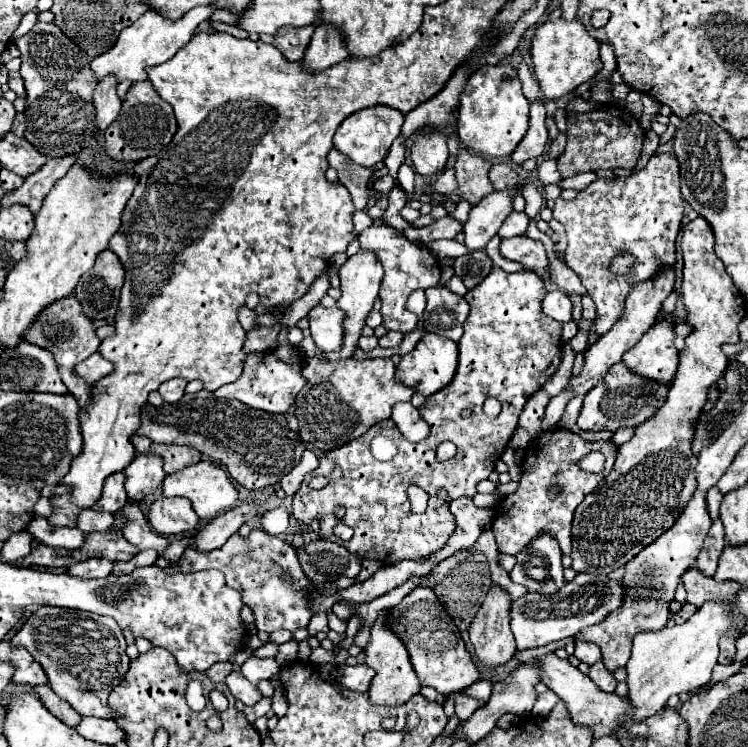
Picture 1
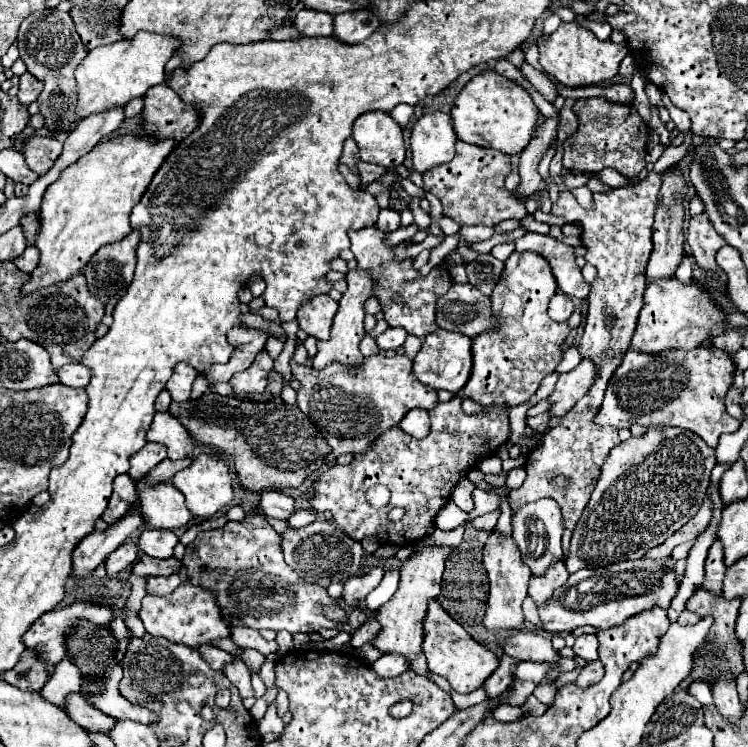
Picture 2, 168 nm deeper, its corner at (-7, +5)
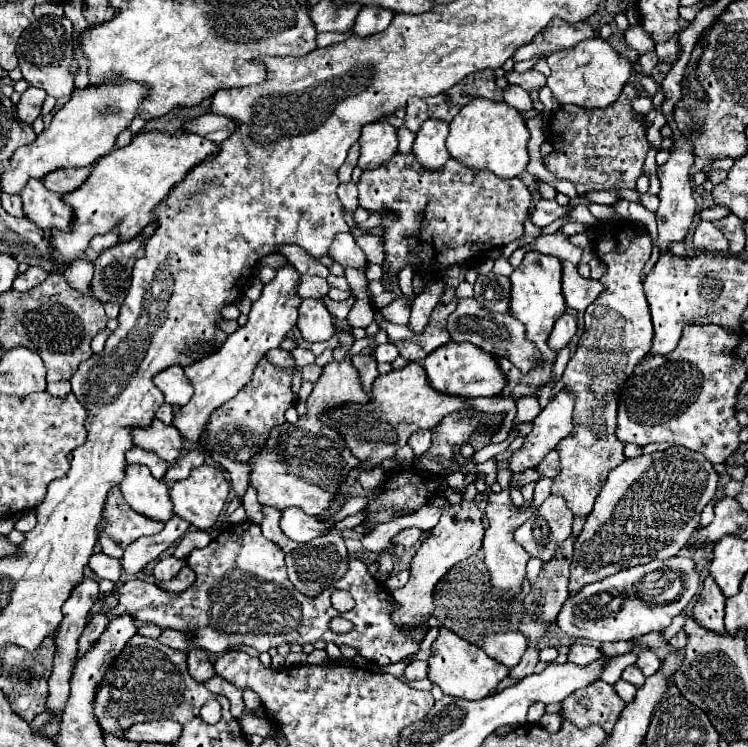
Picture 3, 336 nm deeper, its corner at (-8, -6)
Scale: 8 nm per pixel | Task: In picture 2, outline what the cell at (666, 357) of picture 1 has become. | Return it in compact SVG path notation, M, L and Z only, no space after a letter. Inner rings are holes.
M670 276L666 280L652 280L646 284L644 308L640 312L638 326L632 336L632 348L650 354L670 348L692 350L698 348L702 342L712 340L714 336L720 336L730 330L732 326L726 324L726 318L728 314L724 314L720 306L714 304L710 292L700 284L682 284L676 276Z

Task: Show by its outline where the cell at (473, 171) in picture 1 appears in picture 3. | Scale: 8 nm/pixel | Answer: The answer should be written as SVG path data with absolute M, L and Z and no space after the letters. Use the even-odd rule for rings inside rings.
M397 153L391 161L387 161L383 167L379 167L379 169L373 169L373 171L363 171L363 175L361 175L361 179L359 179L359 205L361 207L365 207L365 209L369 209L369 211L377 211L377 213L381 213L383 215L383 225L381 227L385 227L385 233L383 233L383 239L385 239L385 271L389 271L389 275L397 275L399 273L399 269L411 259L413 263L415 263L415 273L429 273L429 275L437 275L443 267L449 267L449 265L455 265L455 263L463 263L463 261L471 261L471 263L477 263L477 261L481 261L481 259L485 259L485 251L489 251L489 249L495 249L495 247L503 247L503 245L507 245L507 243L511 243L513 239L517 239L517 237L521 237L523 235L523 221L525 221L525 215L527 215L527 209L529 209L529 203L531 203L531 193L529 193L529 189L523 185L523 181L519 179L519 177L515 177L515 179L499 179L497 175L491 175L491 171L475 171L473 167L463 167L463 163L459 163L457 159L449 159L447 163L445 163L445 167L441 169L441 171L425 171L419 163L417 163L417 159L415 159L415 155L411 153L411 155L401 155L401 153ZM383 205L387 205L393 213L395 213L395 219L391 219L391 217L387 217L385 213L383 213Z

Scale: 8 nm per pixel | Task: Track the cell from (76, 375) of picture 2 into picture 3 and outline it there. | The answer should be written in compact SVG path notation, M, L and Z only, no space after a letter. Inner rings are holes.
M69 381L49 383L49 385L47 385L47 391L49 391L51 395L55 395L55 397L65 397L65 395L71 393L71 385L69 385Z

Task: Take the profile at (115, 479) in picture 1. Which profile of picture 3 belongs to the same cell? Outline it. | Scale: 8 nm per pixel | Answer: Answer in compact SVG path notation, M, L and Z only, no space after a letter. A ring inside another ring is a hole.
M115 487L107 495L99 543L101 543L105 555L119 559L123 555L125 547L129 543L133 543L137 537L155 535L163 527L165 527L165 523L153 521L145 515L131 511L131 507L127 507L119 487Z

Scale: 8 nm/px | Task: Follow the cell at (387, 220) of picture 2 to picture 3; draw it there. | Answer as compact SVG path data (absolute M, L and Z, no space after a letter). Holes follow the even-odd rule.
M361 235L357 237L357 245L365 251L369 263L383 263L383 239L379 235Z

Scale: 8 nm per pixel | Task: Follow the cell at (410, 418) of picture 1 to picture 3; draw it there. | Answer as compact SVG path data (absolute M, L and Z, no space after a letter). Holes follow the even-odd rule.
M415 431L415 435L411 435L409 439L409 445L415 457L421 457L431 447L431 431Z

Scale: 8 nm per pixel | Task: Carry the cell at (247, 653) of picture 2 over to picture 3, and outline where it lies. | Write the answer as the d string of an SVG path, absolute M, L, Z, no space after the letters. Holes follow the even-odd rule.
M243 689L243 699L245 707L249 709L249 713L255 713L255 709L261 705L261 699L259 699L259 695L253 689Z

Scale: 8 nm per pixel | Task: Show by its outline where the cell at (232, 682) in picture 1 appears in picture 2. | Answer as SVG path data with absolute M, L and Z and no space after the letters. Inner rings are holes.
M234 660L230 664L226 664L222 668L222 674L238 688L240 692L240 698L252 698L254 692L252 692L252 684L250 684L250 672L246 668L246 664L242 660Z

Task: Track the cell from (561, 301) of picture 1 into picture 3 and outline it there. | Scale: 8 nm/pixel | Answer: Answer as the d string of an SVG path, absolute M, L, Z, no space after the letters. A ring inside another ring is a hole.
M563 313L563 315L555 321L555 327L553 327L551 337L549 337L551 349L559 351L561 347L565 347L565 345L573 339L575 331L577 331L577 323L575 323L573 315L571 315L571 313Z

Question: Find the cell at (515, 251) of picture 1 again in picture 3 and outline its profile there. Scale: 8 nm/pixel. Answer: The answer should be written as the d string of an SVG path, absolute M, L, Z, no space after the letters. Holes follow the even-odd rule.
M561 261L561 265L563 265L563 297L567 307L575 311L585 311L603 291L603 285L595 279L583 279L577 273L577 265L569 261Z

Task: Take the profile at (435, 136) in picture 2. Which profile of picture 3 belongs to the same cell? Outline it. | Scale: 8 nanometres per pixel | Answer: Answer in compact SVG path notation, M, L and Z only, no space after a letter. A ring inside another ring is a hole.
M429 119L421 125L421 129L415 135L413 155L429 171L443 169L443 165L451 159L445 147L447 129L449 129L449 123L439 121L439 119Z

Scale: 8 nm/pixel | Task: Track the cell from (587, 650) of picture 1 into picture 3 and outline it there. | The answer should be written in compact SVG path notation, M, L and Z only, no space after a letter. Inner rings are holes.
M575 643L571 645L571 651L569 651L569 661L575 665L587 665L599 657L601 657L601 651L587 643Z

